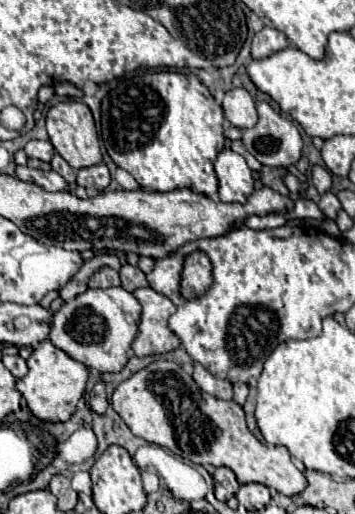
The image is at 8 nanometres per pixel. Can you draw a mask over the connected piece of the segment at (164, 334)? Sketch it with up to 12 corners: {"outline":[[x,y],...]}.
{"outline":[[150,286],[134,290],[142,304],[134,354],[142,358],[176,350],[168,328],[176,310]]}

